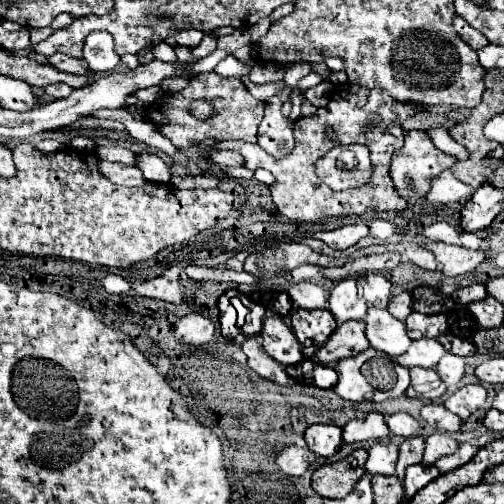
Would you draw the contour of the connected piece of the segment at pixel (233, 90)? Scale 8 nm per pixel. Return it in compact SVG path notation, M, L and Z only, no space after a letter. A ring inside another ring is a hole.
M208 72L208 74L192 76L184 90L174 92L174 94L164 94L152 106L146 106L142 110L142 114L150 122L154 122L178 150L186 150L192 144L214 142L214 140L256 142L256 132L258 132L258 124L264 116L264 108L266 108L266 104L252 98L252 94L248 92L248 88L244 86L242 80L222 78L216 72ZM190 100L208 100L208 104L214 104L214 108L218 108L218 112L214 112L214 116L210 116L210 120L198 120L198 118L190 116L190 112L186 112L186 104L190 104Z

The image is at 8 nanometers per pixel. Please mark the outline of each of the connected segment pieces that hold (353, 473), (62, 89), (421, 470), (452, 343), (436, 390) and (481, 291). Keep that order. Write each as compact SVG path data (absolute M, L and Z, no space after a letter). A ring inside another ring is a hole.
M356 450L340 462L324 464L312 474L312 488L324 498L344 498L364 474L366 450Z
M52 84L46 86L44 92L46 92L46 96L48 96L50 100L58 100L58 98L66 98L66 96L72 92L72 88L66 86L66 84Z
M418 464L418 466L406 468L406 478L404 478L404 494L406 494L406 500L410 500L418 490L422 490L428 482L436 480L438 476L440 476L440 472L434 466Z
M446 334L440 336L438 340L442 342L442 346L448 352L452 352L456 356L474 356L476 354L476 348L474 348L474 344L470 344L470 340L464 340L458 336L446 336Z
M412 368L410 370L412 384L406 390L408 396L412 398L428 398L436 400L446 392L446 384L442 384L440 376L434 372L434 368Z
M472 284L472 286L466 286L466 288L460 288L456 292L456 298L460 304L470 304L470 302L476 302L476 300L482 300L486 298L486 288L484 284Z

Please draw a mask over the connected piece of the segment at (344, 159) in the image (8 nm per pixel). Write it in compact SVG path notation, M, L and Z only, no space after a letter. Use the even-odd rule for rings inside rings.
M344 148L344 150L340 152L340 158L338 158L338 168L342 168L342 170L350 170L350 168L354 168L354 164L356 164L356 156L354 156L354 152L348 150L348 148Z

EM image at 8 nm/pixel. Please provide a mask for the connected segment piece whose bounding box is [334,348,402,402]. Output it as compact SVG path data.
M368 348L366 352L354 356L354 358L346 358L346 360L340 360L340 370L336 366L336 372L340 374L338 380L340 384L334 386L334 392L346 400L376 400L376 402L382 402L382 400L388 400L388 398L398 398L402 396L398 390L394 390L394 386L390 390L378 390L370 384L370 380L362 374L362 366L370 360L370 358L376 358L380 356L382 352L374 350L374 348Z

